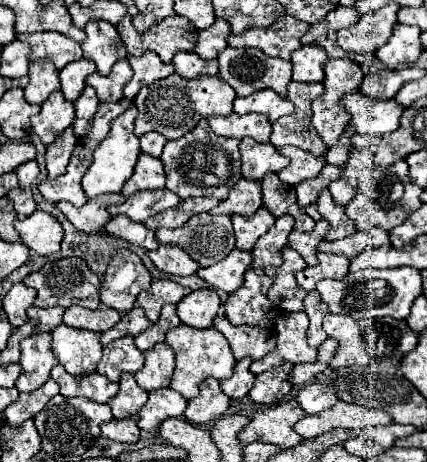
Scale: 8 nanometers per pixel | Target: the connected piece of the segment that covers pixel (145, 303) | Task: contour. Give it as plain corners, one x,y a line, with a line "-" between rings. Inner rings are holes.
157,278
151,282
151,288
137,296
137,306
141,306
151,322
159,318
159,312
165,304
177,304
185,296
185,288
173,280

